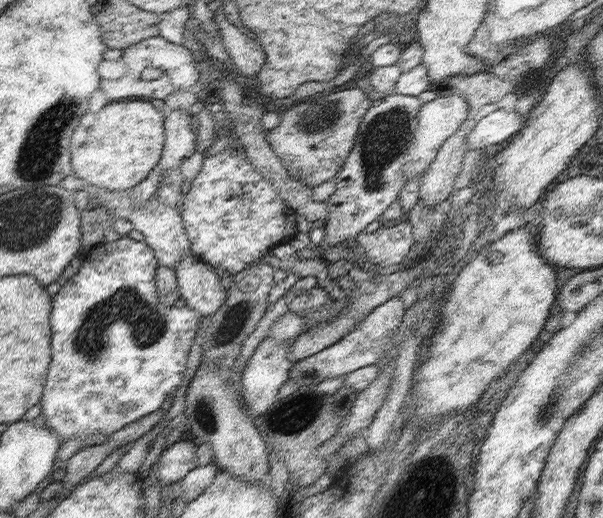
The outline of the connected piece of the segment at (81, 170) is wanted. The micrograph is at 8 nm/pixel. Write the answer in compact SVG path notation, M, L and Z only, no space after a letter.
M144 99L111 103L99 113L87 113L70 143L73 174L88 187L105 188L110 193L141 184L161 159L166 136L164 118L159 109Z

